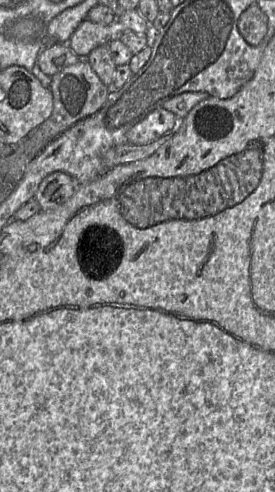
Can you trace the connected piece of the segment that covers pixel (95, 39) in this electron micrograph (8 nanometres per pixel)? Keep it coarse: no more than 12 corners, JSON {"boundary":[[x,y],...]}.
{"boundary":[[85,19],[68,45],[87,58],[97,47],[119,37],[116,26]]}

